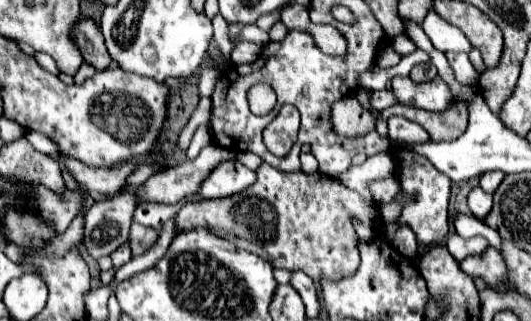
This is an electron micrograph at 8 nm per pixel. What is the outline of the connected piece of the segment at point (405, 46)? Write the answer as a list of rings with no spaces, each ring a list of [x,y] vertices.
[[[401,33],[401,35],[393,37],[393,49],[397,53],[401,53],[401,55],[409,55],[409,53],[413,53],[417,49],[417,45],[405,33]]]

